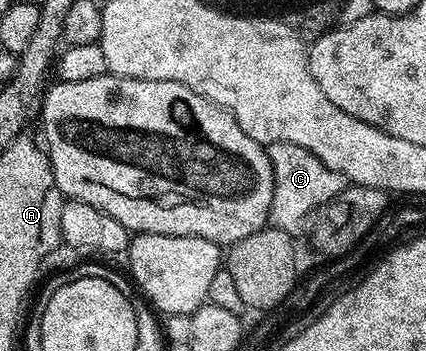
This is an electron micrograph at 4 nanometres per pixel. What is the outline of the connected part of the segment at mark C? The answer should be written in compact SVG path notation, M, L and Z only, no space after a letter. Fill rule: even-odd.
M291 143L268 144L271 173L273 174L273 196L269 210L269 223L285 231L288 235L296 236L301 226L308 224L317 210L336 195L341 194L347 186L347 180L335 169L327 169L315 153L303 149L303 145Z

